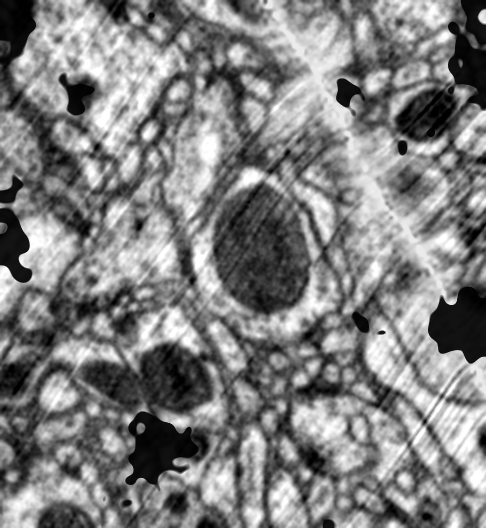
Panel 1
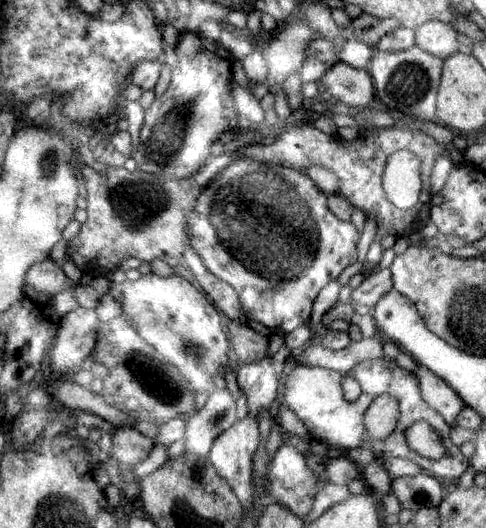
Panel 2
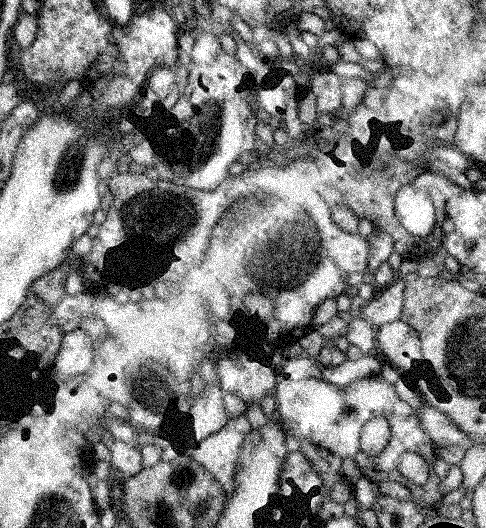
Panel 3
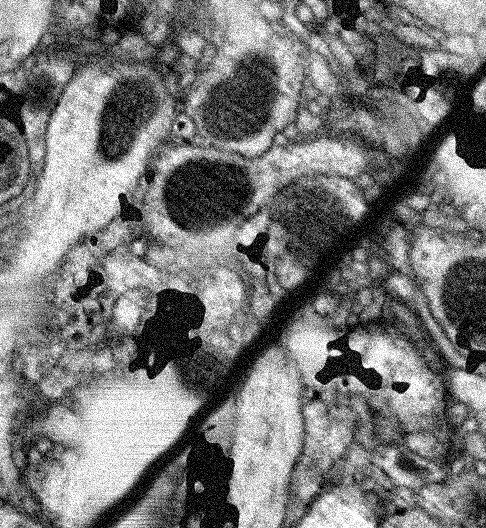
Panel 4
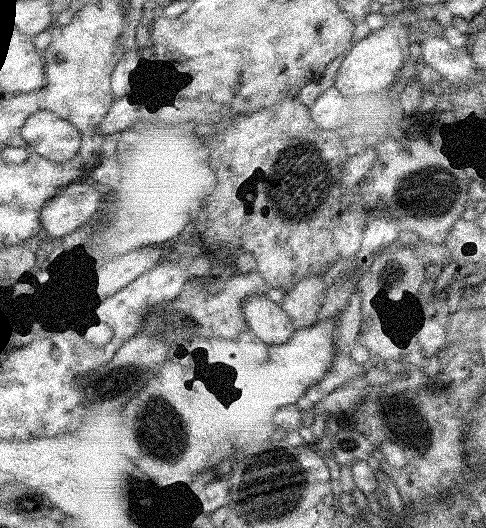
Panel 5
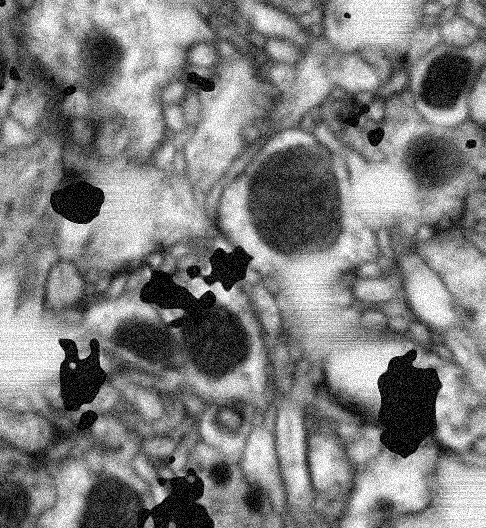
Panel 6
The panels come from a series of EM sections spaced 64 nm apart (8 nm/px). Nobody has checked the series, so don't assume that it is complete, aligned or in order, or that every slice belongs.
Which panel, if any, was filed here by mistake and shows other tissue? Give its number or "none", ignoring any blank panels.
5

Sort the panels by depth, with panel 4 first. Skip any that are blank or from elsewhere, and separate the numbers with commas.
4, 3, 2, 1, 6

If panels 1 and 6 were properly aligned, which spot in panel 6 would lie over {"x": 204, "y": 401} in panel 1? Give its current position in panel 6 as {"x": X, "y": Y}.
{"x": 241, "y": 361}

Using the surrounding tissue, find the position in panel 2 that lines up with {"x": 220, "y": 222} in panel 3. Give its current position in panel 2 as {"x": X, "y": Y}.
{"x": 208, "y": 202}

